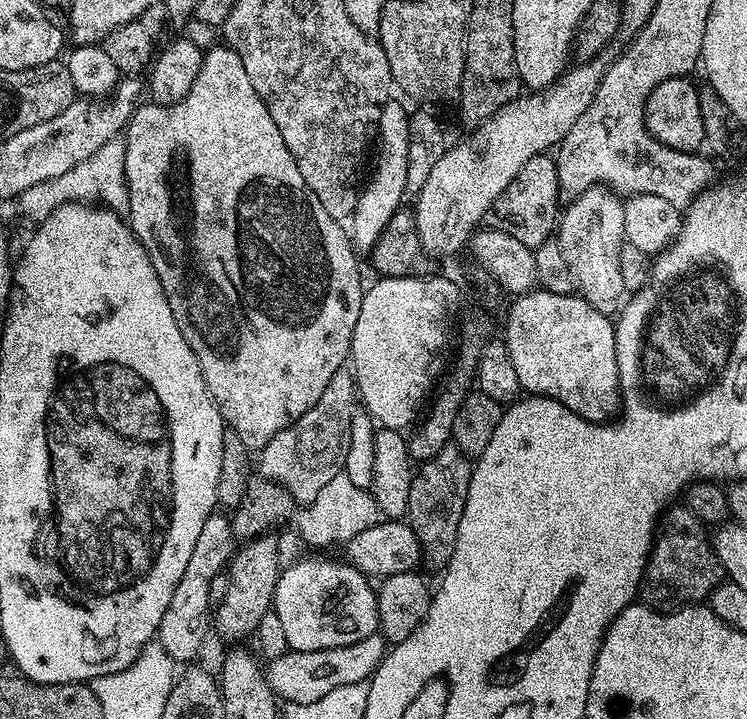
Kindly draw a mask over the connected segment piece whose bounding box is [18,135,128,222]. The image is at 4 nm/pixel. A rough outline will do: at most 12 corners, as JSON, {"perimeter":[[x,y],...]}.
{"perimeter":[[110,138],[74,170],[18,197],[28,222],[64,204],[128,211],[126,142]]}

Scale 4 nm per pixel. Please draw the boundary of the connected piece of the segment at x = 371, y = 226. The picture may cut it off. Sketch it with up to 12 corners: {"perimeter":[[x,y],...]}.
{"perimeter":[[389,99],[376,165],[350,217],[371,250],[406,197],[409,109]]}

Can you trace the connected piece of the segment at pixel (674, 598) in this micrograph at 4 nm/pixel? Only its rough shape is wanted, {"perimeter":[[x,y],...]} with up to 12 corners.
{"perimeter":[[687,506],[658,521],[639,599],[707,601],[725,579],[709,529]]}

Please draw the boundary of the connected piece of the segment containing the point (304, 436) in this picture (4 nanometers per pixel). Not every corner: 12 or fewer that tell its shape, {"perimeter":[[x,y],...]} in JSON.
{"perimeter":[[356,378],[322,398],[259,449],[259,475],[297,498],[344,471]]}

